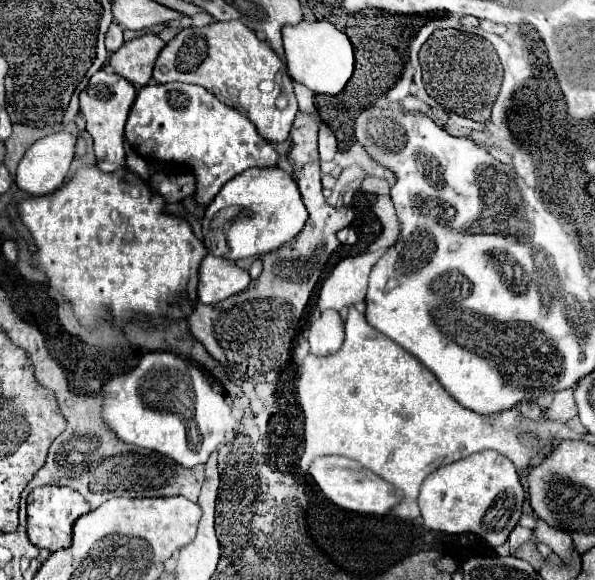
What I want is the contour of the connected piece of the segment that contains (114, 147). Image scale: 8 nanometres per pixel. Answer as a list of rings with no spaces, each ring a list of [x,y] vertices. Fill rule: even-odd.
[[[105,70],[93,74],[87,88],[79,94],[81,114],[87,120],[87,132],[95,140],[95,158],[97,158],[97,168],[101,172],[115,172],[125,166],[123,128],[135,98],[137,98],[137,88],[131,82],[127,82],[123,76],[115,72],[105,72]]]

